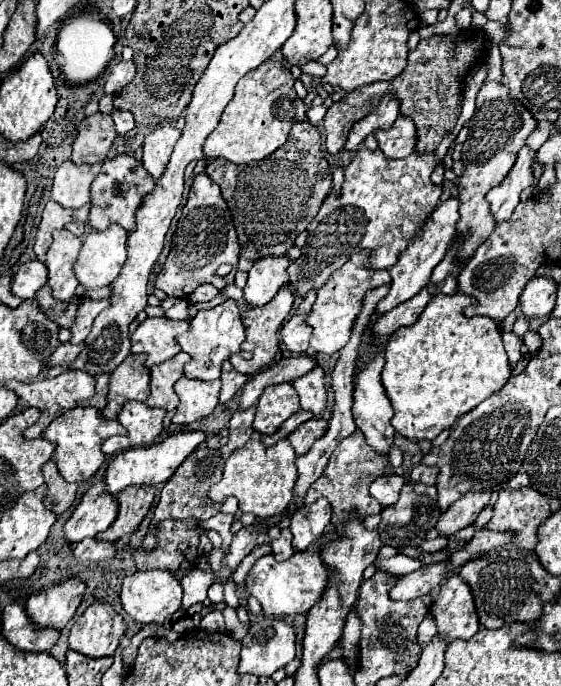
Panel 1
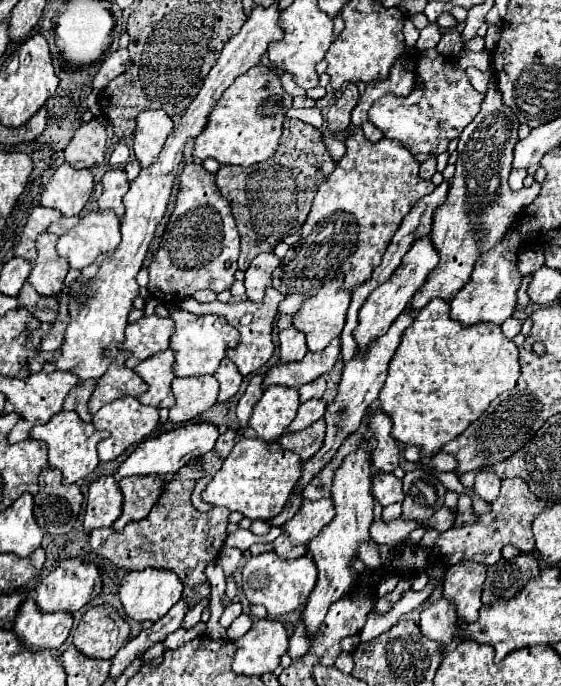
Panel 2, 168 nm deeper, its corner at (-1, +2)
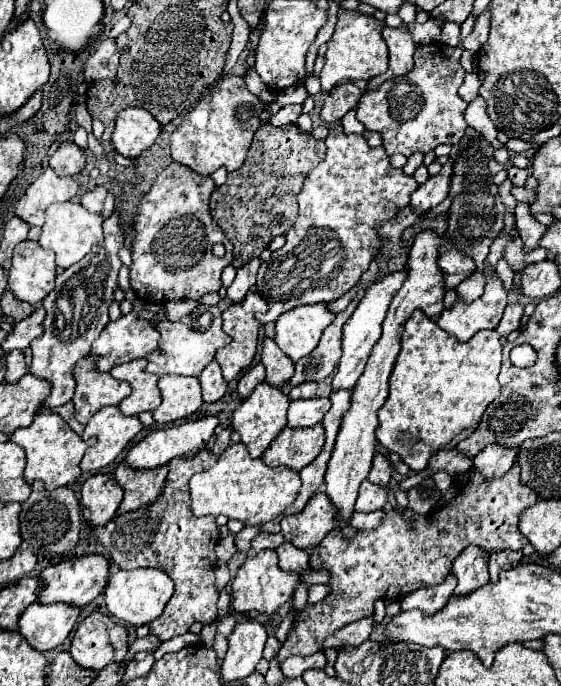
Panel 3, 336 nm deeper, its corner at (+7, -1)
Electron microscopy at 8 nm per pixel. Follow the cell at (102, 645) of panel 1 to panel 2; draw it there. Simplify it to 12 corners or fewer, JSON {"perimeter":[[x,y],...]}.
{"perimeter":[[110,605],[90,607],[72,643],[112,659],[130,625]]}

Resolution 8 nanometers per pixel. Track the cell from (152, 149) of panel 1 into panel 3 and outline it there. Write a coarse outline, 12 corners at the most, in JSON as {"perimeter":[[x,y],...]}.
{"perimeter":[[146,108],[116,116],[112,146],[136,158],[162,126]]}

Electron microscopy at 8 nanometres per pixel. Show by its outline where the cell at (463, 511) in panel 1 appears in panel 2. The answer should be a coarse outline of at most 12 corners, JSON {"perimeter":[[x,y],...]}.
{"perimeter":[[482,471],[474,481],[474,495],[492,503],[500,491],[496,473]]}

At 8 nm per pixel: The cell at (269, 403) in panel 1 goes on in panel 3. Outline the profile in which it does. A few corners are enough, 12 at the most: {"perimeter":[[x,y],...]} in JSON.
{"perimeter":[[262,382],[232,428],[260,458],[286,426],[288,398]]}

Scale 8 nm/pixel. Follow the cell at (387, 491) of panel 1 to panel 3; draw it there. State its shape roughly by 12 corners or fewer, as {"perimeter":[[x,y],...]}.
{"perimeter":[[372,482],[360,484],[356,512],[380,510],[388,500],[388,492]]}

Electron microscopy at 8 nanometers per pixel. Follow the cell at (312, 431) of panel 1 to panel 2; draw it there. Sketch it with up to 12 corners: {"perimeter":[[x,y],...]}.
{"perimeter":[[326,421],[282,435],[284,449],[310,459],[322,447]]}

